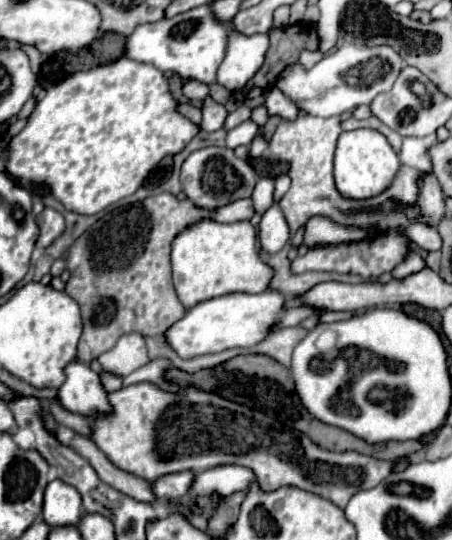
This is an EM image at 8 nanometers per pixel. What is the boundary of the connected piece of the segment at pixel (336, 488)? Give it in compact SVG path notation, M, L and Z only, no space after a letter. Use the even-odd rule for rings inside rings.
M138 383L110 393L108 399L110 399L110 405L114 407L114 413L108 417L92 419L92 425L94 425L92 441L106 453L106 457L116 467L128 473L134 473L146 481L156 481L166 473L176 473L176 471L198 473L216 465L232 463L232 465L242 465L252 469L264 491L274 491L284 485L294 485L304 491L316 493L324 499L330 499L334 505L344 509L352 495L382 483L382 479L386 479L386 475L392 473L392 465L394 465L392 461L382 461L356 451L346 451L346 453L326 451L316 443L312 443L300 431L282 425L274 417L268 417L258 409L250 409L240 403L222 399L212 391L198 391L198 387L186 387L186 391L182 393L180 391L172 393L172 391L162 391L154 383Z

